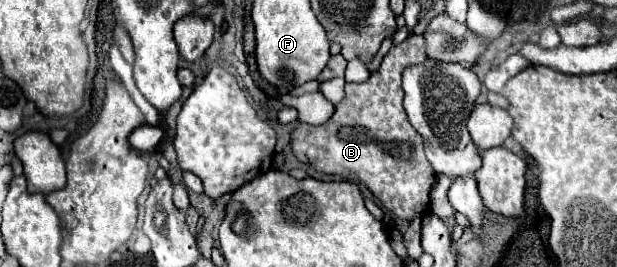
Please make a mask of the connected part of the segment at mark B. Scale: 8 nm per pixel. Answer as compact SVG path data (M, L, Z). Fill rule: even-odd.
M408 36L402 44L390 48L378 72L362 84L346 84L346 96L336 106L334 116L322 126L300 122L290 134L290 148L298 162L312 166L316 172L342 176L362 182L378 202L396 214L410 220L416 212L426 214L430 188L436 182L436 172L424 154L424 140L408 122L402 106L402 70L410 64L420 64L426 58L424 36Z

